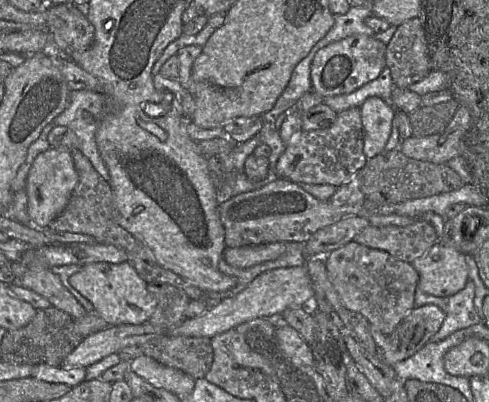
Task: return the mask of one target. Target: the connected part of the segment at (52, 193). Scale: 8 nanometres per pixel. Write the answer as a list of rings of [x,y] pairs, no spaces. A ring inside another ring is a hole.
[[[50,147],[34,160],[26,181],[27,213],[36,228],[47,229],[49,224],[67,206],[78,184],[72,152],[64,148]]]

